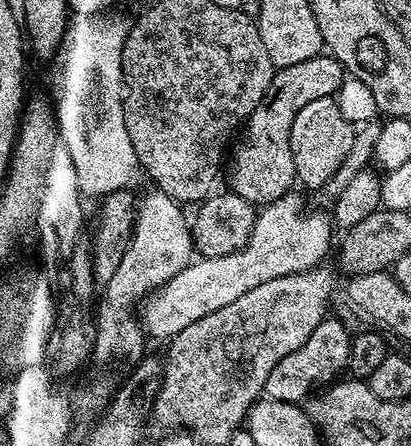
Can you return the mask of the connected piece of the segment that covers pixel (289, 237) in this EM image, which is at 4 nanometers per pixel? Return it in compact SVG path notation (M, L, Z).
M298 192L280 196L280 200L257 211L251 238L242 250L215 258L199 257L149 295L140 306L143 331L149 337L151 334L163 340L175 338L188 328L188 324L196 324L196 320L208 316L208 312L216 312L224 308L224 304L240 300L244 292L252 292L256 284L313 270L330 250L330 230L332 222L327 215L325 218L322 214L306 214L306 206Z

